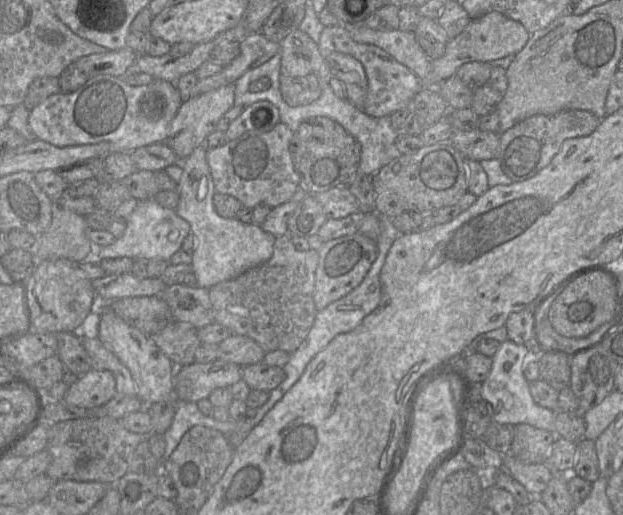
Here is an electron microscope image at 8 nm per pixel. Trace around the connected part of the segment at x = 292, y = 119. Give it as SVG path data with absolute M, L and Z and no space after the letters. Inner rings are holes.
M278 52L262 65L245 72L233 84L235 94L234 106L242 106L246 108L247 106L259 101L271 102L279 110L280 122L286 124L293 132L298 129L302 122L312 117L322 116L336 121L360 142L361 159L359 172L366 175L376 174L376 172L378 172L381 167L383 167L393 158L401 156L394 153L396 132L392 129L389 118L375 119L370 117L362 109L355 107L347 98L337 97L329 84L324 87L320 97L312 103L297 107L289 106L283 100L280 92L280 68L281 55ZM263 77L266 77L270 80L270 87L267 90L250 92L249 85Z

